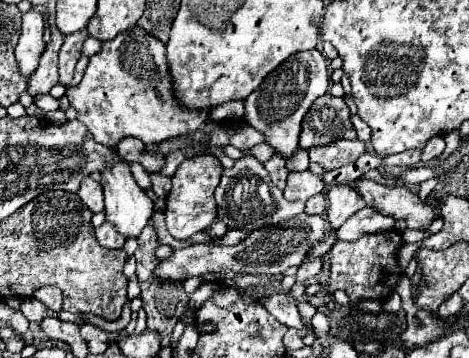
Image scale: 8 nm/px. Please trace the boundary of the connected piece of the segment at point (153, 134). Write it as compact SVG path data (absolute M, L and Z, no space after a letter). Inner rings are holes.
M139 25L129 27L115 39L103 41L101 51L89 57L81 83L67 91L67 99L77 109L77 119L93 133L95 141L111 149L115 149L117 139L127 135L139 137L143 143L159 143L193 131L207 131L211 135L211 147L235 145L239 149L251 149L263 141L261 133L247 123L241 123L241 127L233 123L215 123L209 119L209 111L191 111L177 105L171 93L165 43Z

